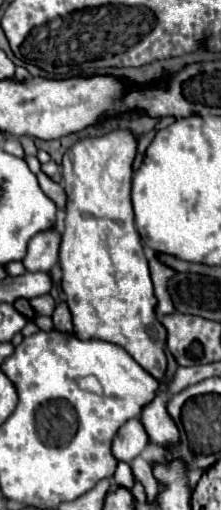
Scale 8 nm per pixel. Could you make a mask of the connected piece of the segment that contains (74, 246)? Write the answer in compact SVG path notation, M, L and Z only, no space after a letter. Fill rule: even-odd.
M117 130L101 138L83 138L63 156L63 186L67 192L67 212L63 220L63 242L59 264L63 270L63 292L73 314L75 336L79 340L105 340L125 348L135 362L161 380L159 396L145 406L141 422L149 440L167 446L179 442L179 430L167 418L165 376L165 328L155 316L155 294L143 256L141 238L133 224L131 208L131 162L135 158L135 136Z

